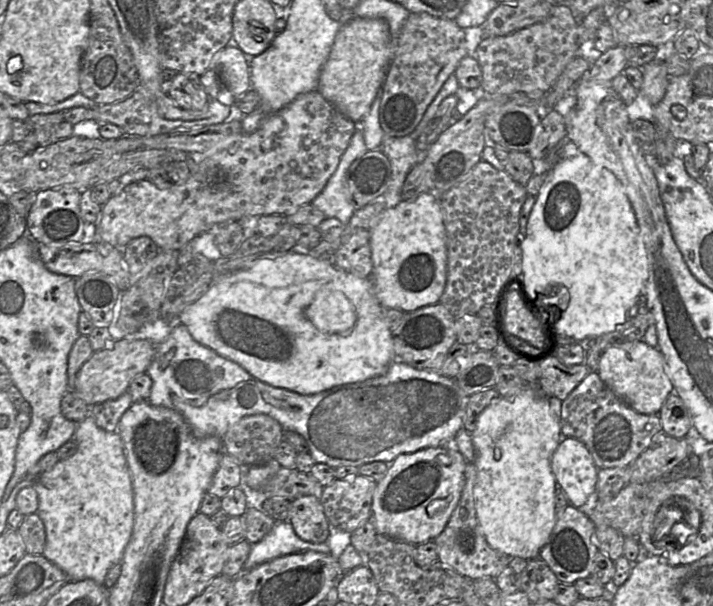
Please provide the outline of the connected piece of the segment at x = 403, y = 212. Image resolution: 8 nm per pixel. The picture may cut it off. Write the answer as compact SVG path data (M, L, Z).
M423 193L415 199L401 201L395 207L384 209L377 217L377 224L375 224L370 231L370 248L372 258L372 274L371 281L373 283L374 294L384 309L398 309L404 313L413 312L422 307L439 303L440 298L444 292L447 281L448 269L448 249L447 249L447 235L444 226L442 208L438 196L435 193Z

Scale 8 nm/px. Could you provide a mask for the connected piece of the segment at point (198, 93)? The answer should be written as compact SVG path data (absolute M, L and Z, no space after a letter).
M178 72L172 80L163 82L163 91L184 110L202 110L211 100L196 73Z

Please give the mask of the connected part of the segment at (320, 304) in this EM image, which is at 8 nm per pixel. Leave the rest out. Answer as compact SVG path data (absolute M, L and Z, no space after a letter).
M320 289L304 309L304 316L319 331L342 333L353 328L357 314L353 304L339 290Z

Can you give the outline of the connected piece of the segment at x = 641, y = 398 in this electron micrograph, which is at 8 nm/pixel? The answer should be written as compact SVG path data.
M643 341L609 346L600 355L597 373L622 401L643 415L659 415L667 397L675 392L664 371L664 359L658 347L651 347Z

